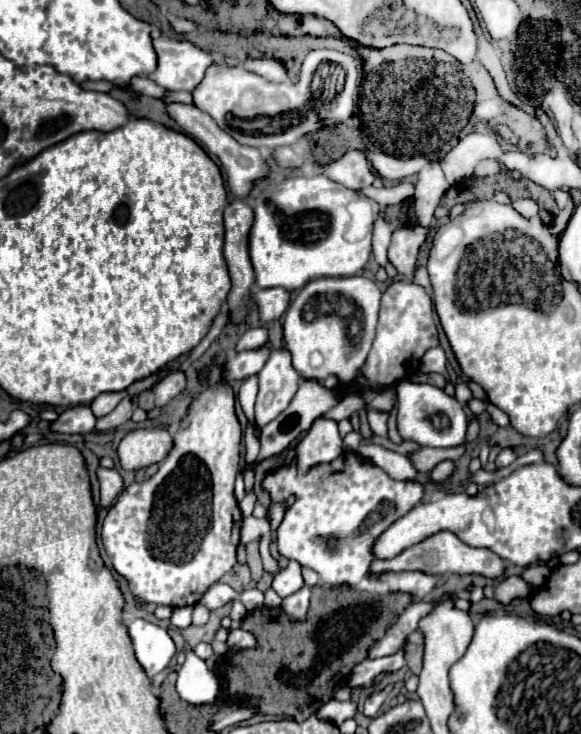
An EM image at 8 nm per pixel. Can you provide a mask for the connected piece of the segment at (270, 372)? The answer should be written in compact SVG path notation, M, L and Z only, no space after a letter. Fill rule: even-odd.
M274 349L258 373L258 399L256 399L256 423L264 427L276 419L292 401L302 377L290 365L288 349Z

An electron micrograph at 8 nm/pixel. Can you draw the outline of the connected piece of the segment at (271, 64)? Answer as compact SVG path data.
M248 59L242 65L248 67L250 71L256 71L258 75L264 75L266 79L272 79L272 81L284 81L288 77L284 65L276 59Z

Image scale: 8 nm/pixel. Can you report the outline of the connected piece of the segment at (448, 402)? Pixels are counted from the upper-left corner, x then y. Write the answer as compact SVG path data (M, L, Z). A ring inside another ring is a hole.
M402 379L394 387L398 395L398 433L402 439L416 441L424 447L454 447L464 443L468 417L458 399L446 395L440 387L428 383L414 383L410 379Z

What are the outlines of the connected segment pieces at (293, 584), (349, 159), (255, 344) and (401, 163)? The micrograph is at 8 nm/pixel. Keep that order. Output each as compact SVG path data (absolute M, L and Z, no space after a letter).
M292 561L288 565L284 565L284 567L280 567L278 573L274 575L274 581L272 581L272 589L280 597L286 597L292 591L298 591L302 585L304 585L302 567L298 563L292 563Z
M348 151L342 159L330 163L326 167L320 167L316 163L314 163L314 167L318 169L318 173L324 173L328 179L342 183L350 189L368 187L376 179L374 171L362 151Z
M254 327L248 329L242 339L236 345L236 351L248 351L248 349L262 349L268 343L268 329L266 327Z
M368 153L368 159L372 163L372 167L376 169L376 173L384 179L390 181L398 181L404 179L412 173L420 173L420 169L430 163L426 157L410 157L410 159L398 159L386 153Z

